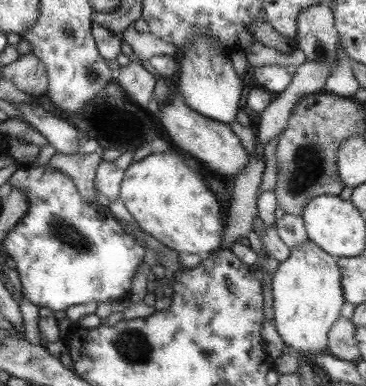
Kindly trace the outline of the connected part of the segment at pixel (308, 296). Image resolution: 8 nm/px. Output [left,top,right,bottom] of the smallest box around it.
[271,239,346,358]

